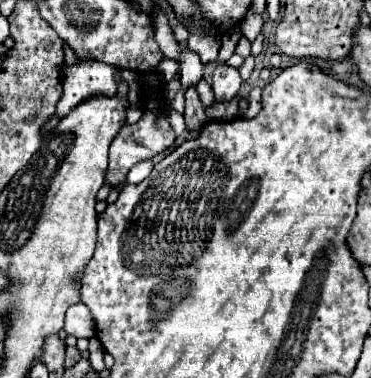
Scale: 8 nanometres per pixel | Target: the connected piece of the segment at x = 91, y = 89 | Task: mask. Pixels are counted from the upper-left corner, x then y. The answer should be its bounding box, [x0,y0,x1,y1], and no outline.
[57,60,141,118]

